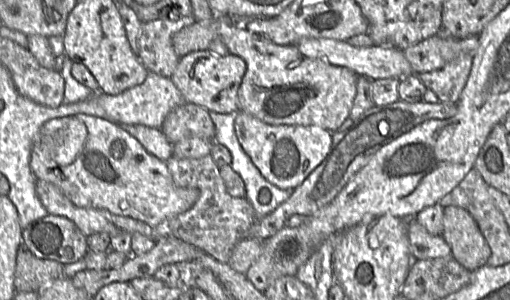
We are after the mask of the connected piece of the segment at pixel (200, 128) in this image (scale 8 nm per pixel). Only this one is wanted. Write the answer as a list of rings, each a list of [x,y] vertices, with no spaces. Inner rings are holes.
[[[185,102],[174,108],[166,116],[161,130],[172,144],[187,137],[215,142],[216,128],[210,111],[194,103]]]

